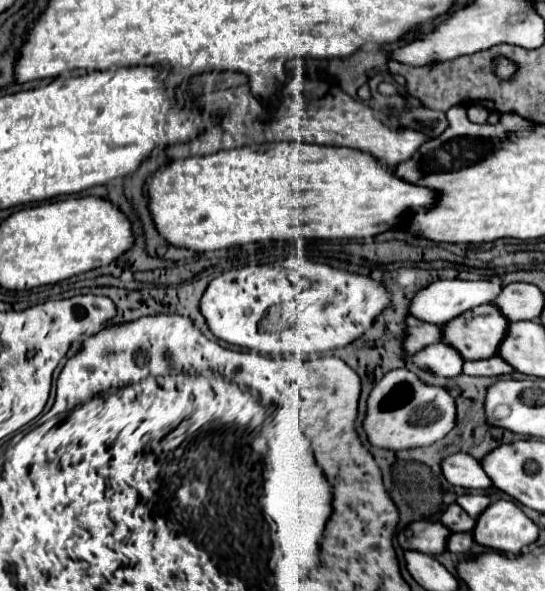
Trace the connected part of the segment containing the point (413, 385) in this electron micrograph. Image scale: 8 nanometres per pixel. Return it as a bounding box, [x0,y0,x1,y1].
[363,368,455,450]

